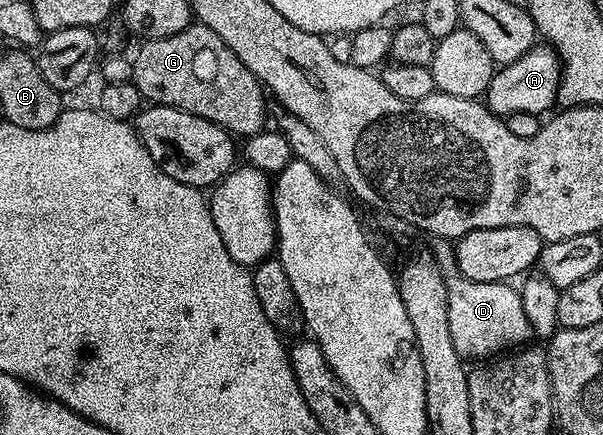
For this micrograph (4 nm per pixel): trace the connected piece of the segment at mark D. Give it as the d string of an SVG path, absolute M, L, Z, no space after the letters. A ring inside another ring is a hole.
M433 238L431 243L431 255L446 283L450 337L460 357L466 361L482 361L523 346L527 342L524 340L533 336L533 331L526 319L526 310L522 308L519 288L511 289L511 284L507 282L478 283L476 280L467 280L458 271L453 242L449 238Z

